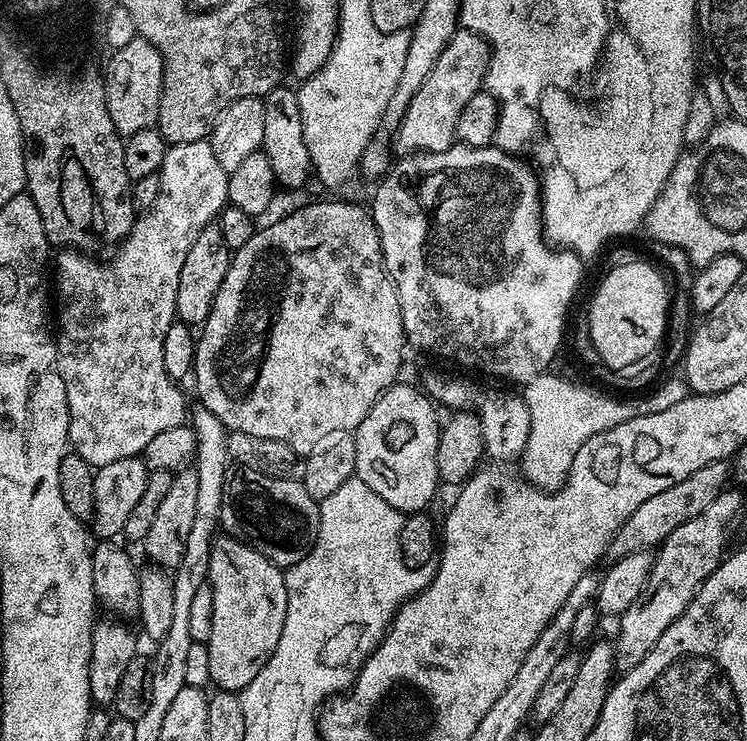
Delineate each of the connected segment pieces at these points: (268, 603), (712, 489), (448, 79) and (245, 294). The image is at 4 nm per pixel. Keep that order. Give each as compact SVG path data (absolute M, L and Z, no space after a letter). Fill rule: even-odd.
M220 534L212 542L206 583L214 594L214 622L207 643L210 678L217 689L238 694L254 682L258 670L274 654L278 638L282 638L288 597L284 574L258 550L233 536Z
M719 460L710 462L710 466L702 466L702 470L690 474L690 478L682 478L682 482L670 486L670 490L661 490L659 494L646 498L646 502L642 502L642 506L638 506L638 510L634 510L634 514L630 514L630 518L626 518L626 522L616 531L616 537L608 545L607 559L615 562L635 552L659 549L664 539L674 534L682 522L698 518L698 514L702 514L702 510L706 510L706 506L710 506L710 502L725 491L727 480L730 480L729 461Z
M461 27L453 34L438 62L434 62L434 70L430 70L426 82L422 82L418 94L414 94L399 128L394 133L401 153L441 152L452 147L456 140L458 117L461 116L466 102L470 102L470 98L474 98L474 94L481 91L491 57L492 49L489 48L488 41L483 40L476 32Z
M328 198L328 199L332 199L332 200L320 200L320 201L318 201L318 202L317 202L317 204L308 204L308 205L306 205L306 206L305 206L305 208L300 208L300 209L298 209L298 210L297 210L297 212L292 212L292 213L290 213L290 214L289 214L289 216L284 216L284 217L282 217L282 218L281 218L281 220L276 220L276 221L274 221L274 222L273 222L273 224L268 224L268 225L266 225L266 226L265 226L265 228L264 228L264 225L263 225L263 227L261 227L261 228L260 228L260 229L259 229L259 230L258 230L258 231L257 231L257 232L256 232L256 233L255 233L255 234L254 234L254 238L250 238L250 242L246 242L246 246L242 246L242 247L241 247L241 248L237 248L237 249L235 249L235 251L233 251L233 252L232 252L232 253L231 253L231 256L230 256L230 259L229 259L229 261L228 261L228 269L227 269L227 270L226 270L226 278L222 278L222 286L218 286L218 294L217 294L217 295L216 295L216 297L215 297L215 298L214 298L214 302L213 302L213 303L212 303L212 309L211 309L211 310L210 310L210 314L209 314L209 315L208 315L208 317L207 317L207 318L206 318L206 319L204 319L204 322L203 322L203 325L202 325L202 327L201 327L201 328L200 328L200 329L199 329L199 332L198 332L198 339L197 339L197 342L196 342L196 362L195 362L195 365L194 365L194 377L195 377L195 376L196 376L196 392L197 392L197 394L198 394L198 395L200 395L200 400L199 400L199 403L200 403L200 404L201 404L201 405L202 405L202 406L203 406L203 407L204 407L204 408L206 408L206 409L208 409L208 410L210 410L210 412L211 412L211 413L212 413L212 414L214 414L214 415L215 415L215 416L216 416L216 417L218 417L218 419L219 419L219 420L220 420L220 421L221 421L221 422L222 422L222 423L223 423L223 424L224 424L224 427L225 427L225 428L227 428L227 429L228 429L228 431L229 431L229 432L241 432L241 433L242 433L242 434L250 434L250 435L251 435L251 436L253 436L253 437L254 437L254 439L255 439L255 440L258 440L258 441L261 441L261 442L268 442L268 441L267 441L267 440L277 440L277 442L278 442L278 443L280 443L280 444L285 444L285 446L286 446L286 447L288 447L288 450L291 450L291 451L292 451L292 452L293 452L293 453L296 453L296 454L306 454L306 453L307 453L307 452L309 452L309 451L310 451L310 450L314 450L314 446L318 446L318 441L319 441L319 440L320 440L320 439L322 439L322 438L326 438L326 434L338 434L338 433L339 433L339 432L350 432L350 433L355 433L355 431L356 431L356 428L357 428L357 427L358 427L358 425L360 425L360 423L361 423L361 422L362 422L362 418L366 418L366 414L370 414L370 410L371 410L371 409L372 409L372 407L373 407L373 406L374 406L374 402L375 402L375 401L376 401L376 399L377 399L377 398L378 398L378 397L379 397L379 396L380 396L380 395L382 395L382 393L383 393L383 392L384 392L384 391L386 391L386 389L388 389L388 388L390 388L390 387L392 387L392 385L393 385L393 384L395 384L395 383L397 383L397 378L396 378L396 375L397 375L397 374L398 374L398 372L399 372L399 368L400 368L400 366L401 366L401 364L402 364L402 363L403 363L403 362L404 362L404 361L405 361L405 360L406 360L406 355L404 355L404 348L405 348L405 349L406 349L406 341L405 341L405 338L404 338L404 327L403 327L403 326L402 326L402 310L401 310L401 309L400 309L400 303L399 303L399 302L398 302L398 294L397 294L397 293L396 293L396 283L395 283L395 282L393 282L393 281L392 281L392 277L391 277L391 276L389 276L389 275L388 275L388 272L387 272L387 271L386 271L386 270L385 270L385 268L384 268L384 255L383 255L383 254L382 254L382 246L381 246L381 245L380 245L380 235L379 235L379 234L378 234L378 230L377 230L377 229L376 229L376 223L375 223L375 222L373 222L373 221L372 221L372 214L371 214L371 211L369 211L369 209L368 209L368 208L367 208L367 207L365 207L365 205L364 205L364 208L363 208L363 206L362 206L362 205L360 205L360 204L352 204L352 203L356 203L356 202L349 202L349 201L348 201L348 200L347 200L347 199L344 199L344 198Z

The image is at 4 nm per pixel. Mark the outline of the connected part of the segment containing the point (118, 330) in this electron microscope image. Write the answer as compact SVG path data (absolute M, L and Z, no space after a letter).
M207 139L199 140L198 142L182 142L181 144L171 145L166 154L166 158L162 162L160 167L159 175L161 178L161 189L158 190L158 198L154 199L154 202L147 211L143 214L137 215L135 217L132 229L128 231L128 236L125 240L121 240L118 247L115 249L116 257L113 260L108 260L105 264L99 264L99 259L93 258L91 255L85 254L79 250L64 250L59 254L60 257L55 257L54 267L54 278L52 277L52 290L54 293L54 302L58 304L58 326L56 325L56 361L60 367L60 373L62 374L62 382L66 386L66 402L68 403L68 443L70 445L71 451L80 455L86 463L90 464L93 469L101 468L106 466L110 462L118 462L118 458L126 458L127 456L140 456L143 453L144 448L150 442L156 434L161 434L165 430L170 430L170 428L178 427L183 425L185 418L188 414L188 405L186 406L184 402L184 396L180 392L180 386L172 381L169 378L169 375L166 374L166 368L163 365L163 355L162 355L162 346L164 345L164 339L166 338L166 330L170 330L170 326L176 320L176 299L178 298L178 277L182 275L182 265L186 262L186 254L190 254L190 246L194 246L194 238L198 238L198 234L202 234L202 230L206 227L207 224L213 223L219 217L220 211L226 207L228 204L228 173L226 170L222 170L222 166L218 166L218 158L214 158L214 150L212 149L211 143Z

